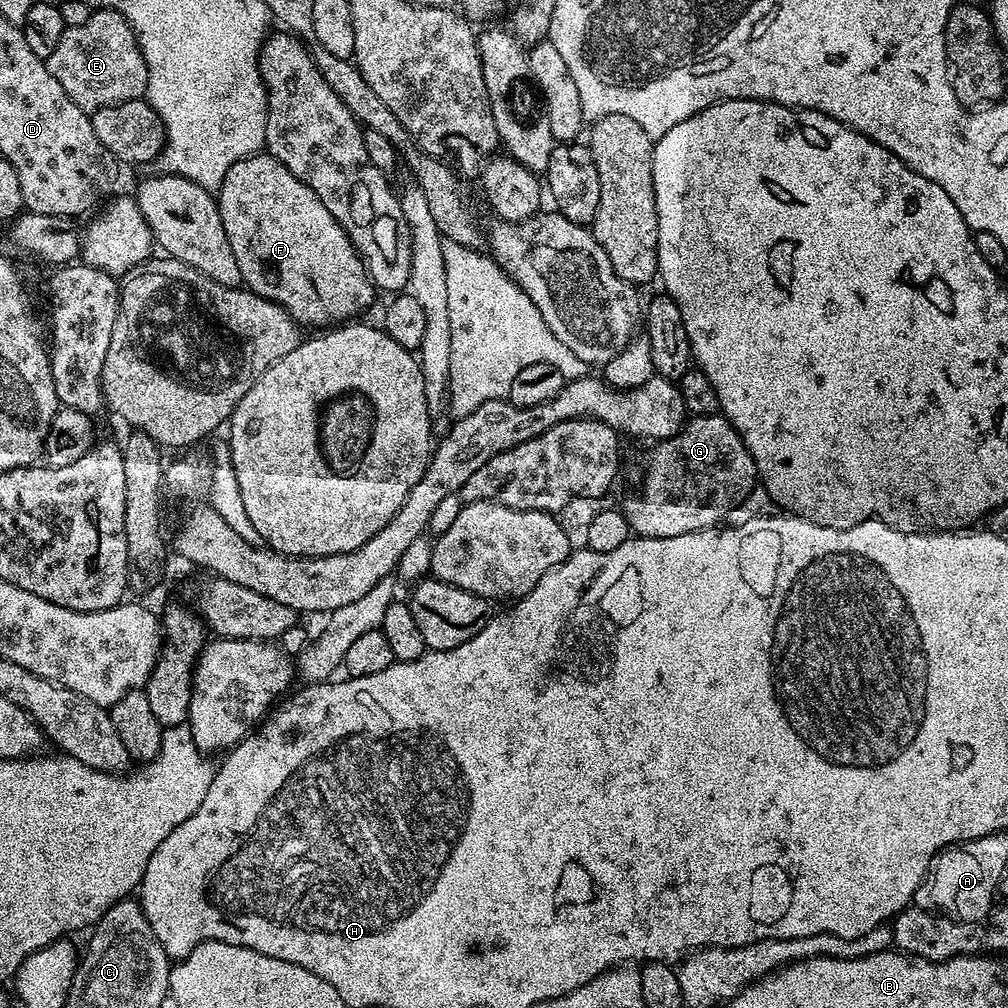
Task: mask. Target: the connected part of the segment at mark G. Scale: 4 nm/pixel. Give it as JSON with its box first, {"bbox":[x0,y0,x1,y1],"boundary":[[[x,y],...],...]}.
{"bbox":[622,414,758,540],"boundary":[[[722,414],[715,416],[692,416],[685,423],[677,436],[671,436],[668,440],[659,441],[655,445],[656,448],[648,456],[648,465],[644,468],[644,481],[640,484],[640,492],[636,492],[633,496],[628,496],[622,503],[622,511],[626,522],[632,527],[633,533],[637,537],[649,540],[650,538],[674,538],[682,534],[690,534],[691,532],[706,532],[715,529],[717,526],[723,525],[727,521],[728,515],[736,506],[738,506],[750,494],[752,488],[758,484],[756,467],[754,466],[754,458],[750,454],[750,450],[744,445],[744,439],[738,434],[738,430],[734,430],[734,426]]]}

